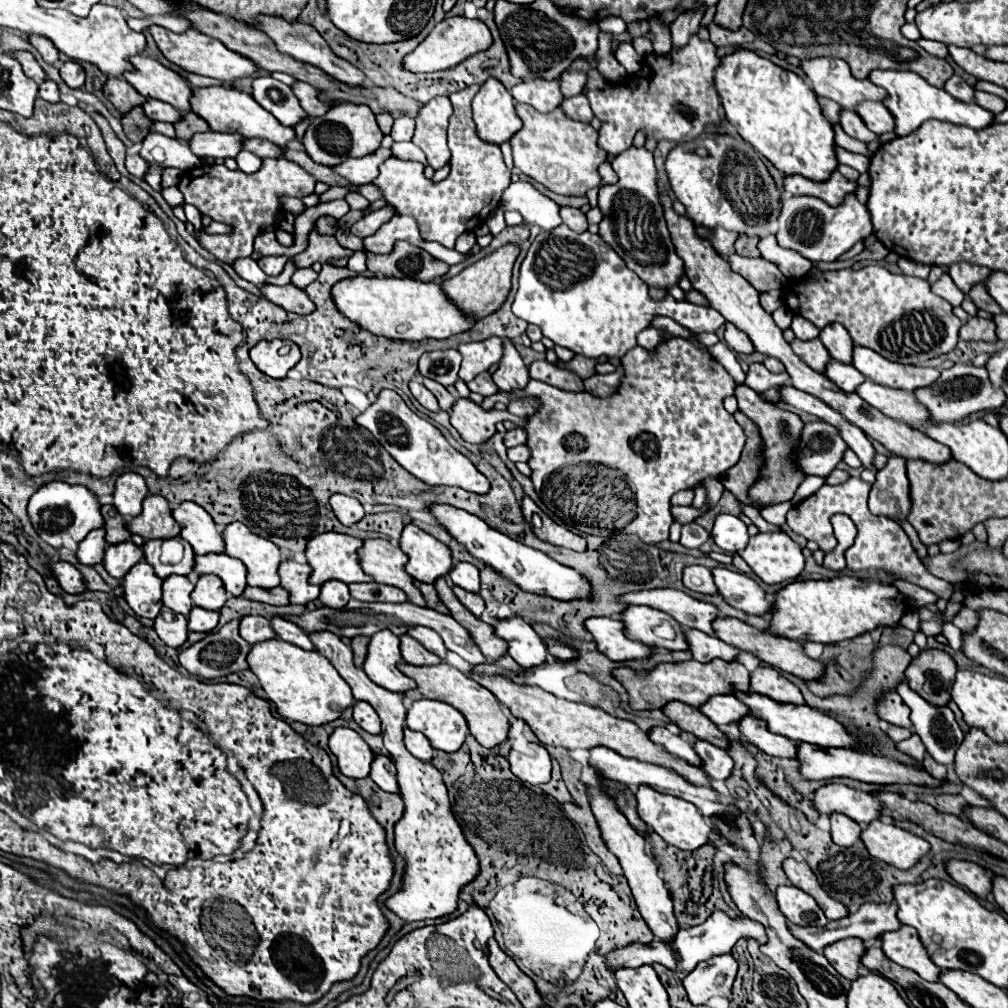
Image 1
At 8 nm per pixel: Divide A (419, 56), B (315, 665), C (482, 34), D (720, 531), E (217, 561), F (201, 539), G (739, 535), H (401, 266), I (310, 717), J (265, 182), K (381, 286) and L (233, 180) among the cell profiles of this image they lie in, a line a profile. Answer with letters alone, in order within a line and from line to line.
A C
B I
D G
E
F
H
J L
K

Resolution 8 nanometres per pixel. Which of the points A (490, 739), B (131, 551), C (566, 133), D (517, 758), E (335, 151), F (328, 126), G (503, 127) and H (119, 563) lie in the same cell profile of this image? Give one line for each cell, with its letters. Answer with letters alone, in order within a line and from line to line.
A
B H
C
D
E F
G

